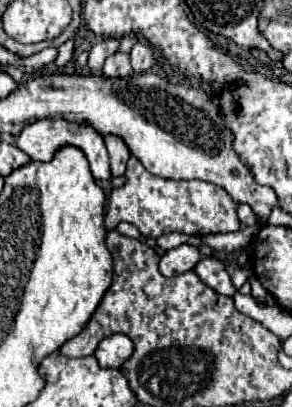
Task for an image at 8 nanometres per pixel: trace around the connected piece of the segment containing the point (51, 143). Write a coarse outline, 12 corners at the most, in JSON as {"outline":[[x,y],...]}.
{"outline":[[62,119],[28,125],[16,145],[32,161],[52,161],[56,151],[78,147],[96,181],[112,177],[104,137],[88,125]]}

